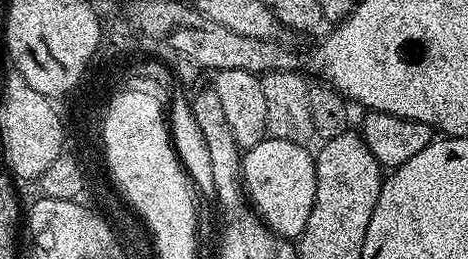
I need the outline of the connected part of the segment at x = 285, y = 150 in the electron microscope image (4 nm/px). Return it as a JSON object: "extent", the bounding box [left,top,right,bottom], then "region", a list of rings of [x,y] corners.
{"extent":[241,136,317,239],"region":[[[268,136],[241,154],[241,177],[246,193],[250,201],[251,198],[255,201],[254,209],[259,217],[280,238],[298,239],[299,235],[305,232],[305,224],[309,224],[309,212],[313,212],[313,200],[317,196],[317,172],[312,151],[309,152],[307,149],[306,145],[300,143]]]}

